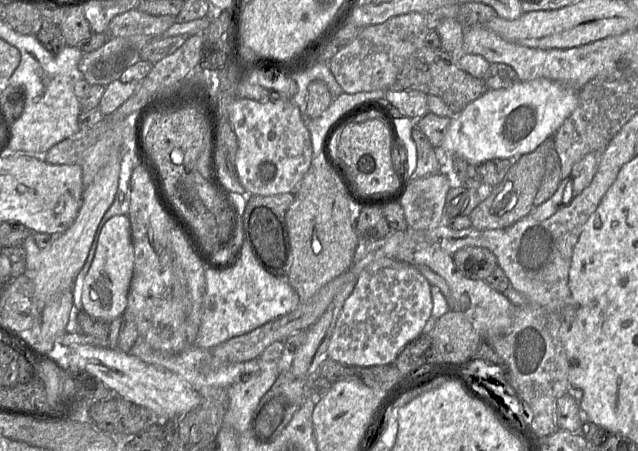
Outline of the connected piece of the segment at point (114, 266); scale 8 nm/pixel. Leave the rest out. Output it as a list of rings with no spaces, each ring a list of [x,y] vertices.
[[[127,214],[113,216],[100,231],[94,258],[84,279],[83,310],[93,317],[106,321],[122,317],[127,307],[134,261],[130,219]]]

